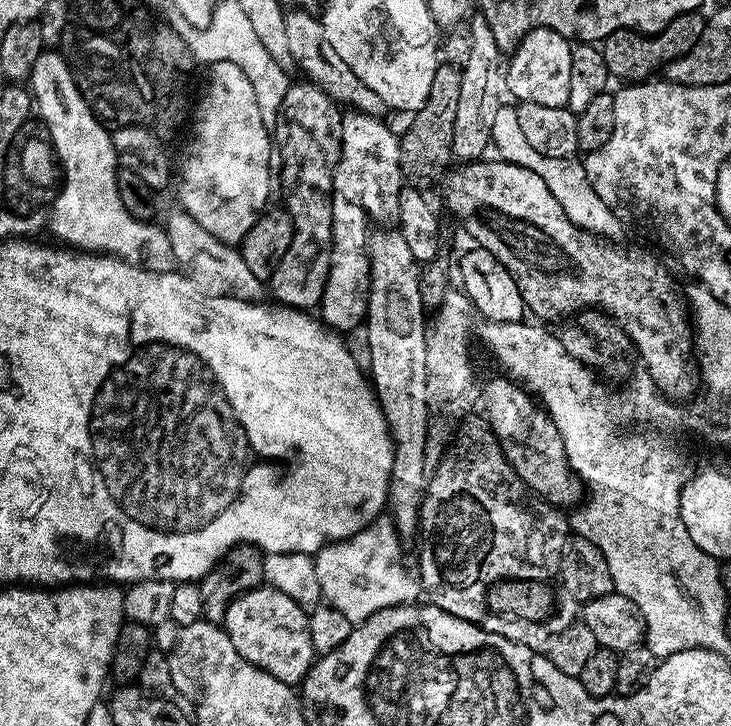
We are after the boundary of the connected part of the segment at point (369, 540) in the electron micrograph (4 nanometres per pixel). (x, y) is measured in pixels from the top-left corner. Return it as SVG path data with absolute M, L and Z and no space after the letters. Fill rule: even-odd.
M381 514L372 524L352 535L348 540L337 540L315 553L315 573L317 575L321 597L325 603L334 607L355 626L378 610L392 608L394 605L415 603L422 594L419 577L412 571L405 570L402 562L402 543L399 532L393 525L391 517Z

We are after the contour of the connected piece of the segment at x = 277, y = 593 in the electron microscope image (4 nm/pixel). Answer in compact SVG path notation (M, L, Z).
M261 586L242 594L226 610L222 627L234 642L234 650L266 674L278 678L278 682L299 685L308 677L317 653L311 644L309 613L294 598L286 598L282 590Z

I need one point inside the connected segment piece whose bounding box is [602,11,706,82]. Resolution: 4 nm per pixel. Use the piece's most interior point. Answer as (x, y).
(631, 56)

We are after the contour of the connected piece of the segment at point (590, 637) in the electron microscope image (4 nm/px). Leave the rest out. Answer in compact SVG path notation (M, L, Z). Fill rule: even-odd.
M567 594L561 595L561 597L561 600L559 597L555 601L554 611L547 620L526 622L522 618L513 616L488 614L482 621L482 627L490 634L502 634L502 638L526 646L537 656L550 658L550 662L554 662L554 666L558 666L558 670L579 677L582 666L586 666L590 654L594 654L598 645L590 626L586 626L584 621L581 601Z

